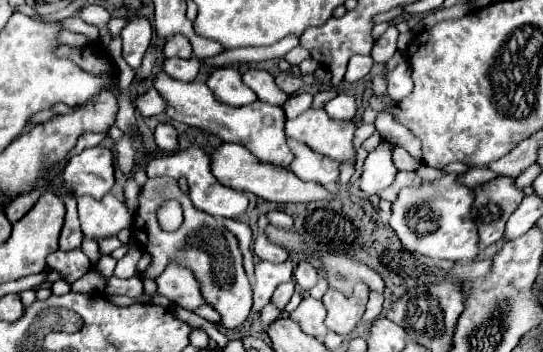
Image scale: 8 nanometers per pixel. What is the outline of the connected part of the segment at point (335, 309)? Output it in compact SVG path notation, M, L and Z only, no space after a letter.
M358 283L354 287L354 295L350 297L330 287L322 297L322 303L328 311L326 327L334 333L348 335L356 327L356 323L362 319L366 301L368 301L368 285L364 283Z

